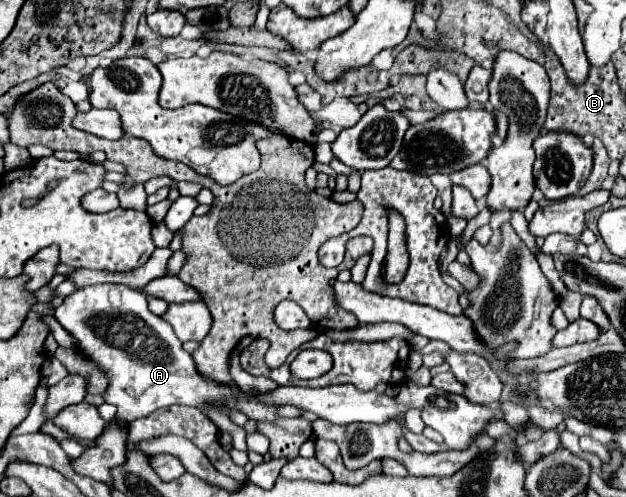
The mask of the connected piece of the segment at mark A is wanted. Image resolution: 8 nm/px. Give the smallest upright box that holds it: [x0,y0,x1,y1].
[55,285,233,423]

